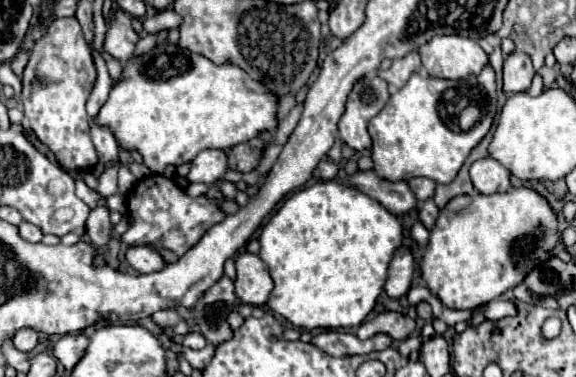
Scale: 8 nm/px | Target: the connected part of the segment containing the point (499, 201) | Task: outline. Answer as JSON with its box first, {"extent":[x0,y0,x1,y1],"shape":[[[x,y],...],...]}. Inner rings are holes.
{"extent":[420,187,560,309],"shape":[[[512,187],[506,193],[494,195],[460,195],[454,197],[442,211],[440,217],[430,231],[430,241],[420,261],[420,271],[430,291],[442,299],[442,303],[450,309],[474,309],[484,305],[502,293],[514,289],[514,285],[522,283],[530,269],[542,265],[554,257],[554,249],[560,243],[558,217],[552,211],[548,199],[530,187]],[[468,205],[470,213],[462,215],[460,207]]]}

